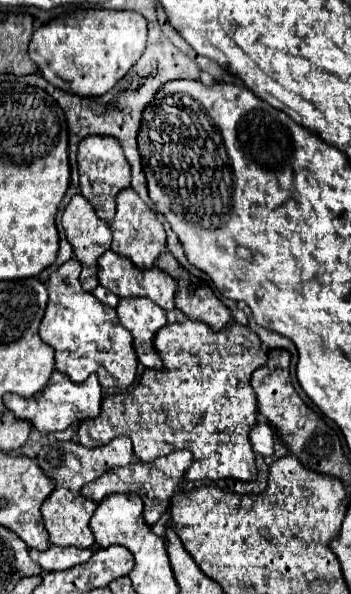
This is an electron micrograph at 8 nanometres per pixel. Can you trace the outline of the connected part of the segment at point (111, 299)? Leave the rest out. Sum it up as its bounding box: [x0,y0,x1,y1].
[92,286,120,308]

